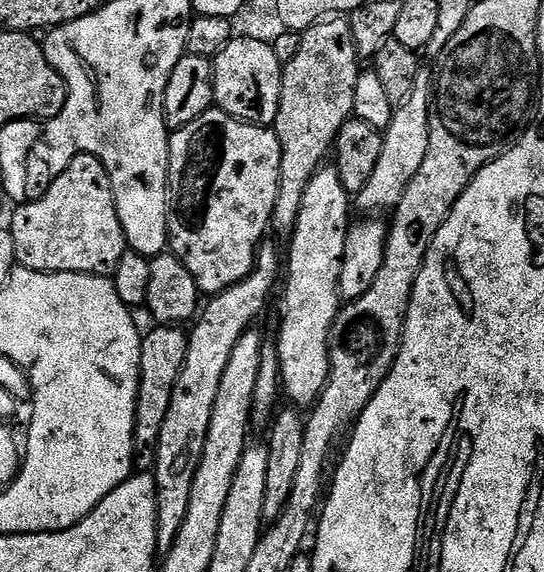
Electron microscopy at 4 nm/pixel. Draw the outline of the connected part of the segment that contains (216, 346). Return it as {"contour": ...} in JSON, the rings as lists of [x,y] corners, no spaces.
{"contour":[[[270,243],[263,244],[258,250],[258,259],[254,263],[254,272],[243,281],[236,283],[231,289],[211,296],[204,308],[197,314],[193,322],[194,330],[189,330],[188,355],[184,359],[184,367],[180,371],[180,379],[176,379],[176,391],[172,391],[172,407],[168,407],[168,416],[164,418],[164,428],[160,430],[158,456],[154,458],[153,475],[158,484],[158,552],[165,555],[174,546],[176,535],[184,523],[184,515],[188,515],[188,499],[192,499],[192,479],[196,479],[196,471],[200,467],[200,459],[204,455],[204,443],[208,439],[208,423],[212,423],[212,407],[216,407],[216,394],[220,391],[220,378],[224,375],[224,367],[228,367],[228,358],[232,356],[232,347],[236,347],[243,333],[266,309],[270,301],[270,292],[279,288],[280,274],[284,269],[284,257]]]}

